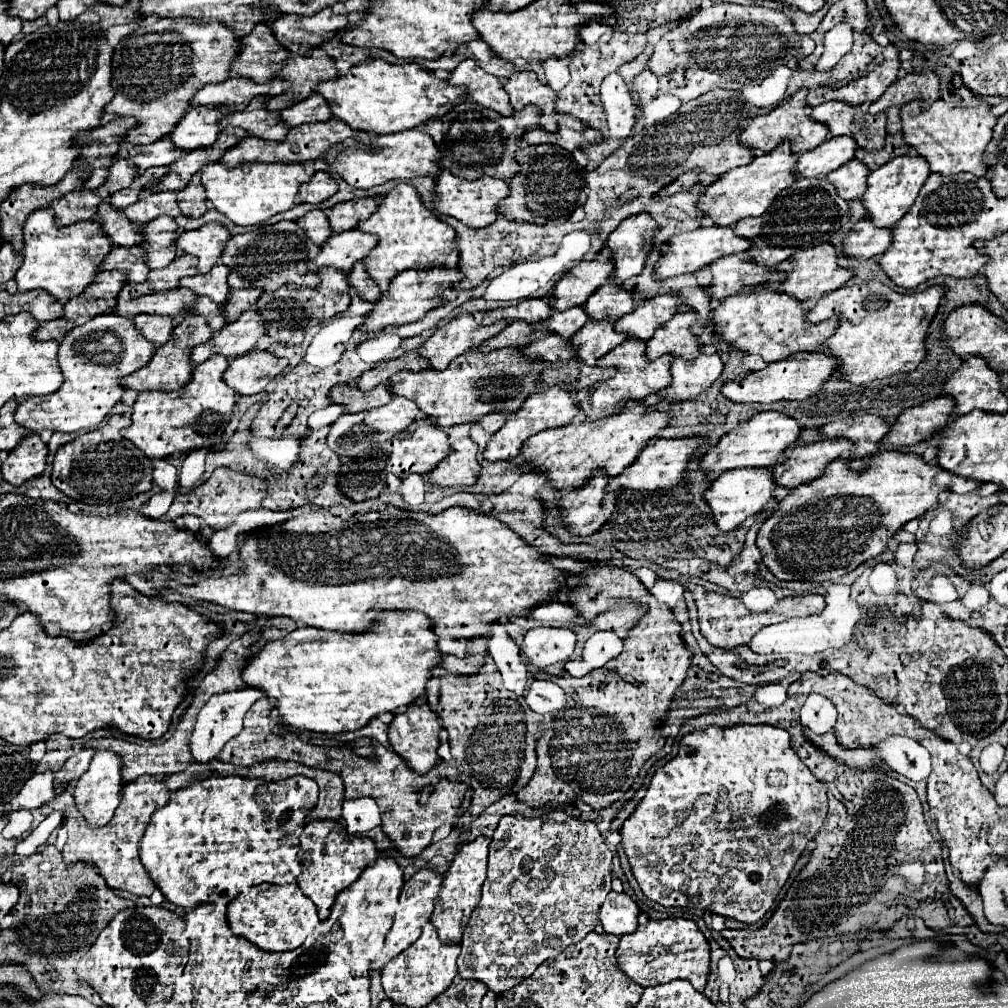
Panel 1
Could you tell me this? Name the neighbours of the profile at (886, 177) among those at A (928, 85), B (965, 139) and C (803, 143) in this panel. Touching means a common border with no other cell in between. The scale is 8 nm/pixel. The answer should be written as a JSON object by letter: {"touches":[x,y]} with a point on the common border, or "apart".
{"A":"apart","B":{"touches":[924,160]},"C":"apart"}

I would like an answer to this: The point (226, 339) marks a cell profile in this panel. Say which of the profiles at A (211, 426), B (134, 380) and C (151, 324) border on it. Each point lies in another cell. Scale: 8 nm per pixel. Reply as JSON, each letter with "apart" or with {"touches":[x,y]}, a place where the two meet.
{"A":{"touches":[213,355]},"B":{"touches":[196,347]},"C":"apart"}

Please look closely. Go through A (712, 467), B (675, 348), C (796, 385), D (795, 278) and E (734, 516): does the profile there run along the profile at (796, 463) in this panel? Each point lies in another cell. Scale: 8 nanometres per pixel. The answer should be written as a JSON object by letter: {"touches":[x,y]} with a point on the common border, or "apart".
{"A":{"touches":[785,455]},"B":"apart","C":"apart","D":"apart","E":{"touches":[772,478]}}

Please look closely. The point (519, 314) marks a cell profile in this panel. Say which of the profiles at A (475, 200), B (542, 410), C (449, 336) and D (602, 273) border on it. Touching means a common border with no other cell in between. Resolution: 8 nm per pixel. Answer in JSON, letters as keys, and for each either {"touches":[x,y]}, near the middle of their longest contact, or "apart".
{"A":"apart","B":"apart","C":{"touches":[493,322]},"D":{"touches":[549,304]}}

